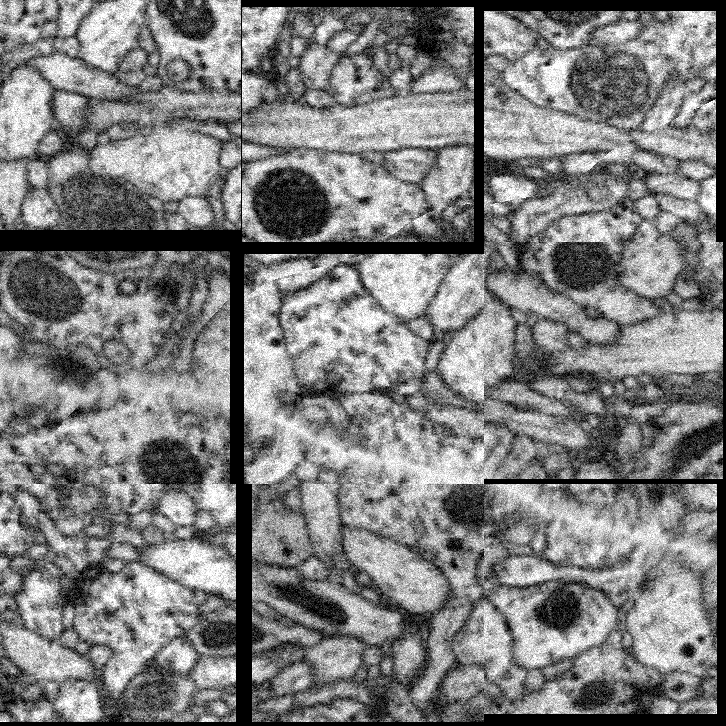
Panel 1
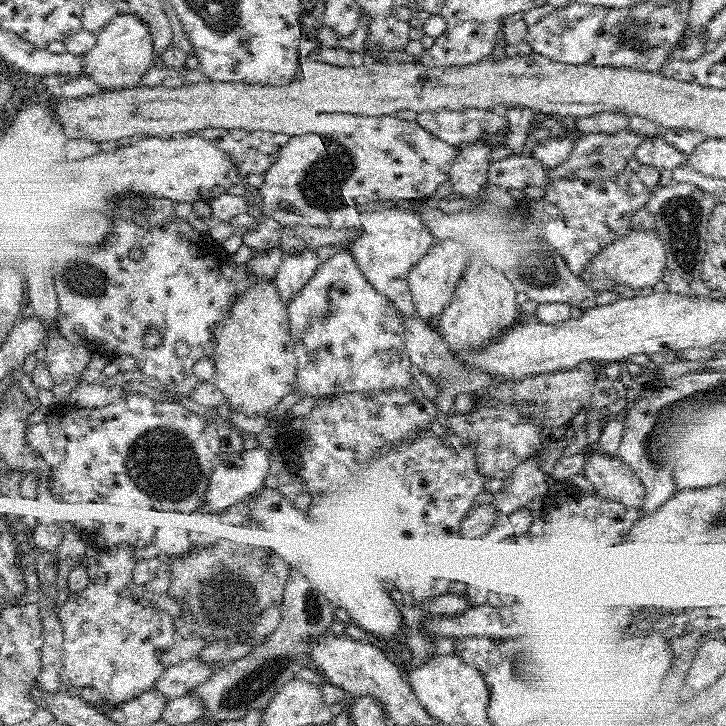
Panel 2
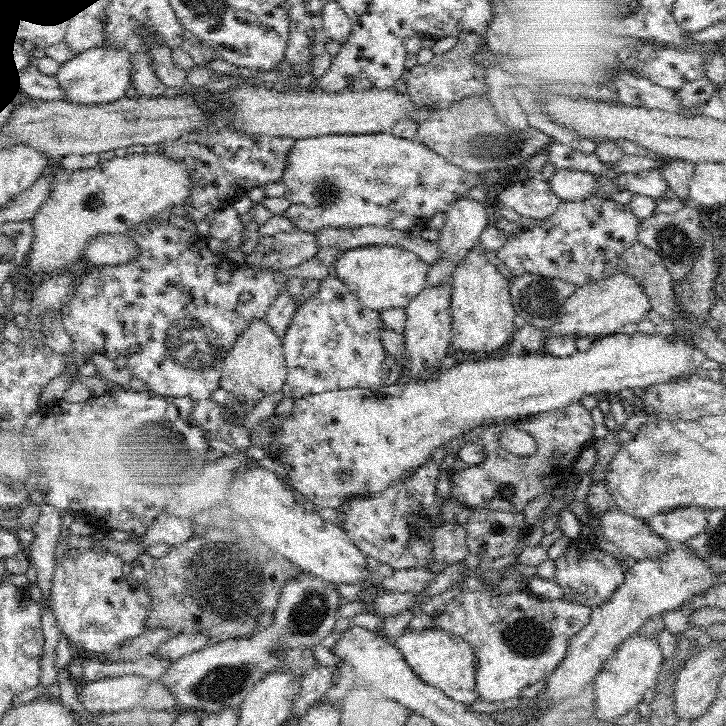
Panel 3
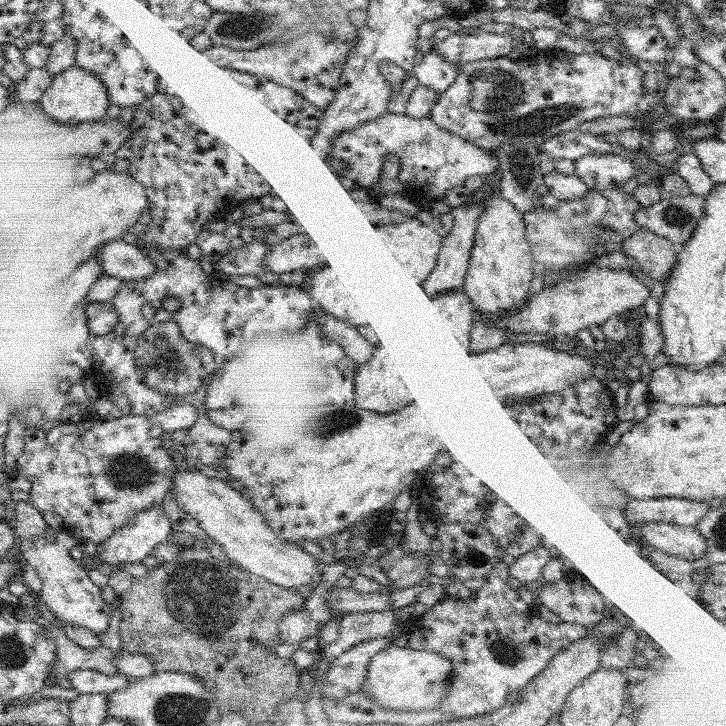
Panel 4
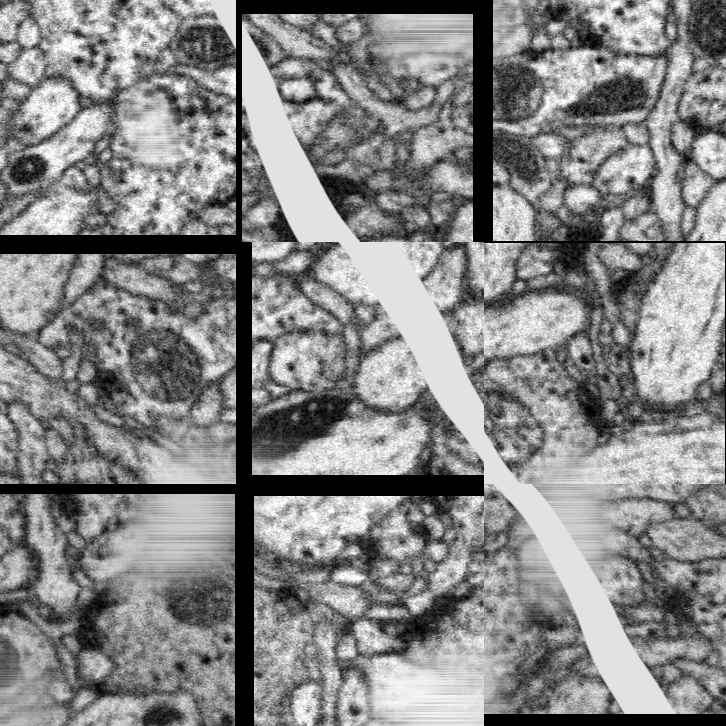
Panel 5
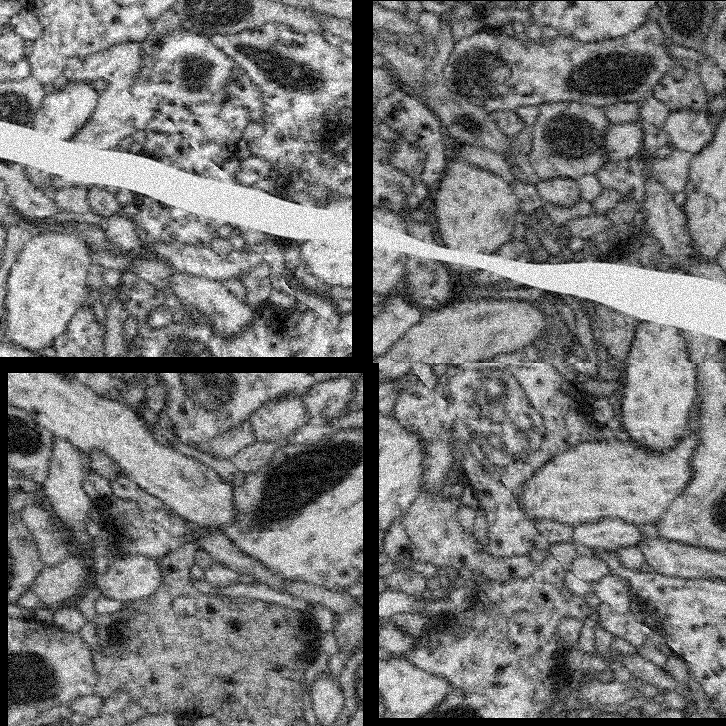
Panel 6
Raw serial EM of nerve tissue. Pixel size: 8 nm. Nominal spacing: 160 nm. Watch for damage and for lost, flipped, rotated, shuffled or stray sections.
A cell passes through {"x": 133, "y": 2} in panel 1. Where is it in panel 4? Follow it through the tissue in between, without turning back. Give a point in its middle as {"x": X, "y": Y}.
{"x": 75, "y": 97}

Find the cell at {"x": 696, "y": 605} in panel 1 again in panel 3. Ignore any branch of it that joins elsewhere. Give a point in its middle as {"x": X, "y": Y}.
{"x": 634, "y": 668}

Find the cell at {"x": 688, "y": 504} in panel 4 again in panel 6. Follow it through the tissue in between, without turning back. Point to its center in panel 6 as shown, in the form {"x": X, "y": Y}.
{"x": 611, "y": 534}

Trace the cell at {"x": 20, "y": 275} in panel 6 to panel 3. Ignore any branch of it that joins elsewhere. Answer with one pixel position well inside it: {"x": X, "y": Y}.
{"x": 118, "y": 194}

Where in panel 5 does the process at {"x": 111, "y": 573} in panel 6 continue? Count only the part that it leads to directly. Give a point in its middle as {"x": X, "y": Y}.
{"x": 106, "y": 558}

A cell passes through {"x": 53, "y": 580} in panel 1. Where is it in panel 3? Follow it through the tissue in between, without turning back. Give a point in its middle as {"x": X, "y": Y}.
{"x": 6, "y": 654}

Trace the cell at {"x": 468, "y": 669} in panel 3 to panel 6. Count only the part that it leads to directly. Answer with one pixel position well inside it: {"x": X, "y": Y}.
{"x": 406, "y": 693}

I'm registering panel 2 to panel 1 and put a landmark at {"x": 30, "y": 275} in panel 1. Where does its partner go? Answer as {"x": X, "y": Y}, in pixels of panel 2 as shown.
{"x": 68, "y": 258}

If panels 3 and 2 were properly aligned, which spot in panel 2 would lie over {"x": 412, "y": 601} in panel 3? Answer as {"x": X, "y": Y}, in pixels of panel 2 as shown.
{"x": 414, "y": 632}

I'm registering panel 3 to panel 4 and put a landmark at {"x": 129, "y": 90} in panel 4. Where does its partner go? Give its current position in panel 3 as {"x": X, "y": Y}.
{"x": 140, "y": 80}

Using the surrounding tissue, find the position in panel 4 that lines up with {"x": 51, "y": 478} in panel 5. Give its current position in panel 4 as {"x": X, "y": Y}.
{"x": 44, "y": 482}

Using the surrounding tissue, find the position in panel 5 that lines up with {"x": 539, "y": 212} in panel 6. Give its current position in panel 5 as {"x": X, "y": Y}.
{"x": 559, "y": 227}

